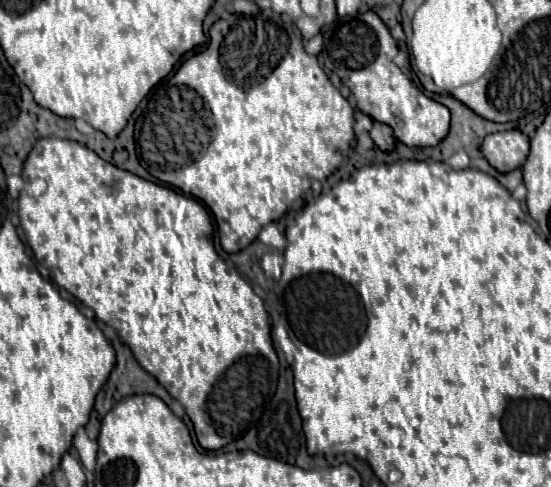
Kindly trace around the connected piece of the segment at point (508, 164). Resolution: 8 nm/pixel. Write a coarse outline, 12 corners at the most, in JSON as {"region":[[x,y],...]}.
{"region":[[520,130],[484,138],[482,152],[498,172],[526,162],[530,140]]}

